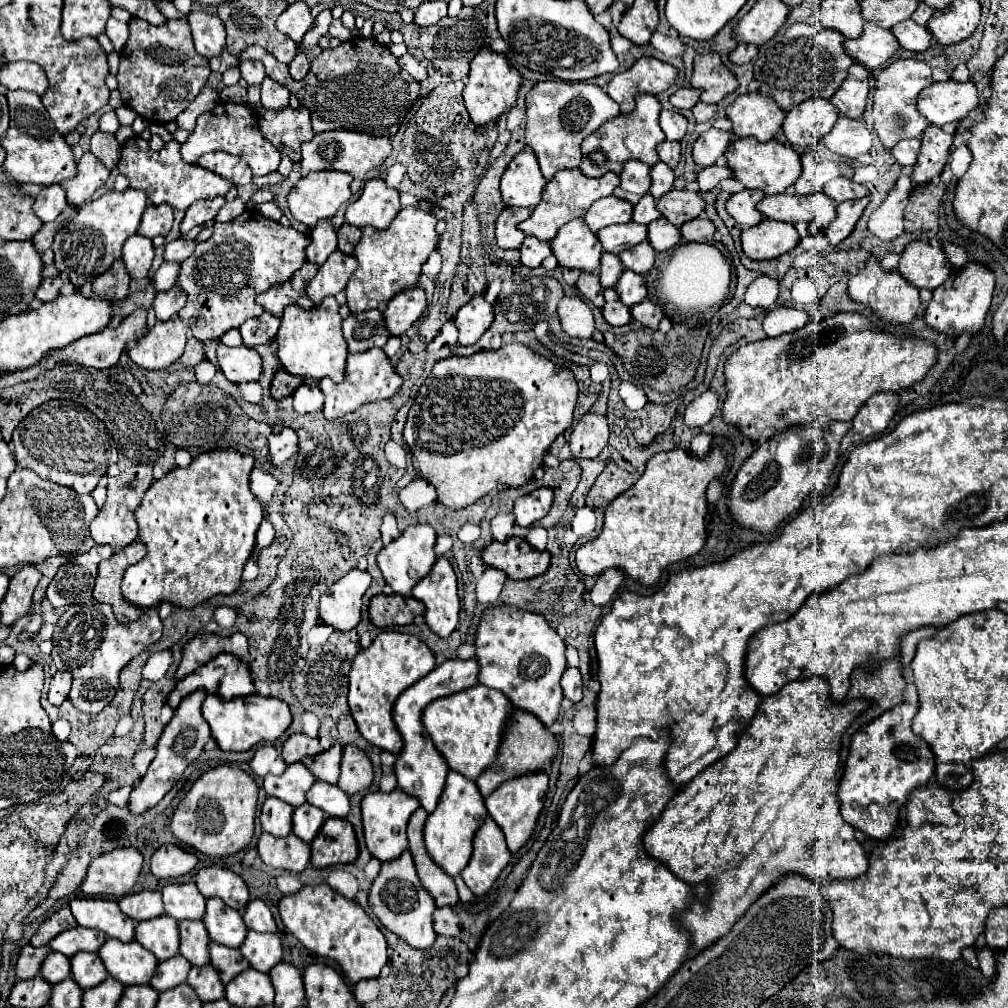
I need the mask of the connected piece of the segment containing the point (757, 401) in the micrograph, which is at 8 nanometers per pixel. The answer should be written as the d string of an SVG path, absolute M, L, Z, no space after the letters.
M837 313L823 319L819 325L807 323L803 329L793 333L747 343L731 353L725 361L727 397L723 403L723 421L737 427L757 445L787 431L789 427L807 425L811 421L821 421L823 425L829 425L831 421L851 421L871 395L909 389L927 375L935 361L937 349L927 341L871 329L869 319L859 313Z

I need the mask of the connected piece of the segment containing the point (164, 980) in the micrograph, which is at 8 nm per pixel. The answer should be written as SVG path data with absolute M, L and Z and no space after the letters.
M175 955L175 957L171 957L167 961L161 961L157 965L157 971L155 971L149 985L159 993L169 991L169 989L185 983L189 969L191 969L191 963L187 963L181 955Z

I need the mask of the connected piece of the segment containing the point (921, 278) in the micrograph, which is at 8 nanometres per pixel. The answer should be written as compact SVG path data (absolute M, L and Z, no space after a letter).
M911 241L901 253L897 271L917 289L937 289L951 273L943 249L923 241Z

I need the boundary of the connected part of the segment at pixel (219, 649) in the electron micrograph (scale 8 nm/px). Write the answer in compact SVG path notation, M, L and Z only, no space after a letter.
M233 633L233 637L219 637L219 635L201 635L185 643L181 665L175 673L175 679L183 679L185 675L193 673L213 657L221 653L231 653L239 659L247 657L247 639L241 633Z

